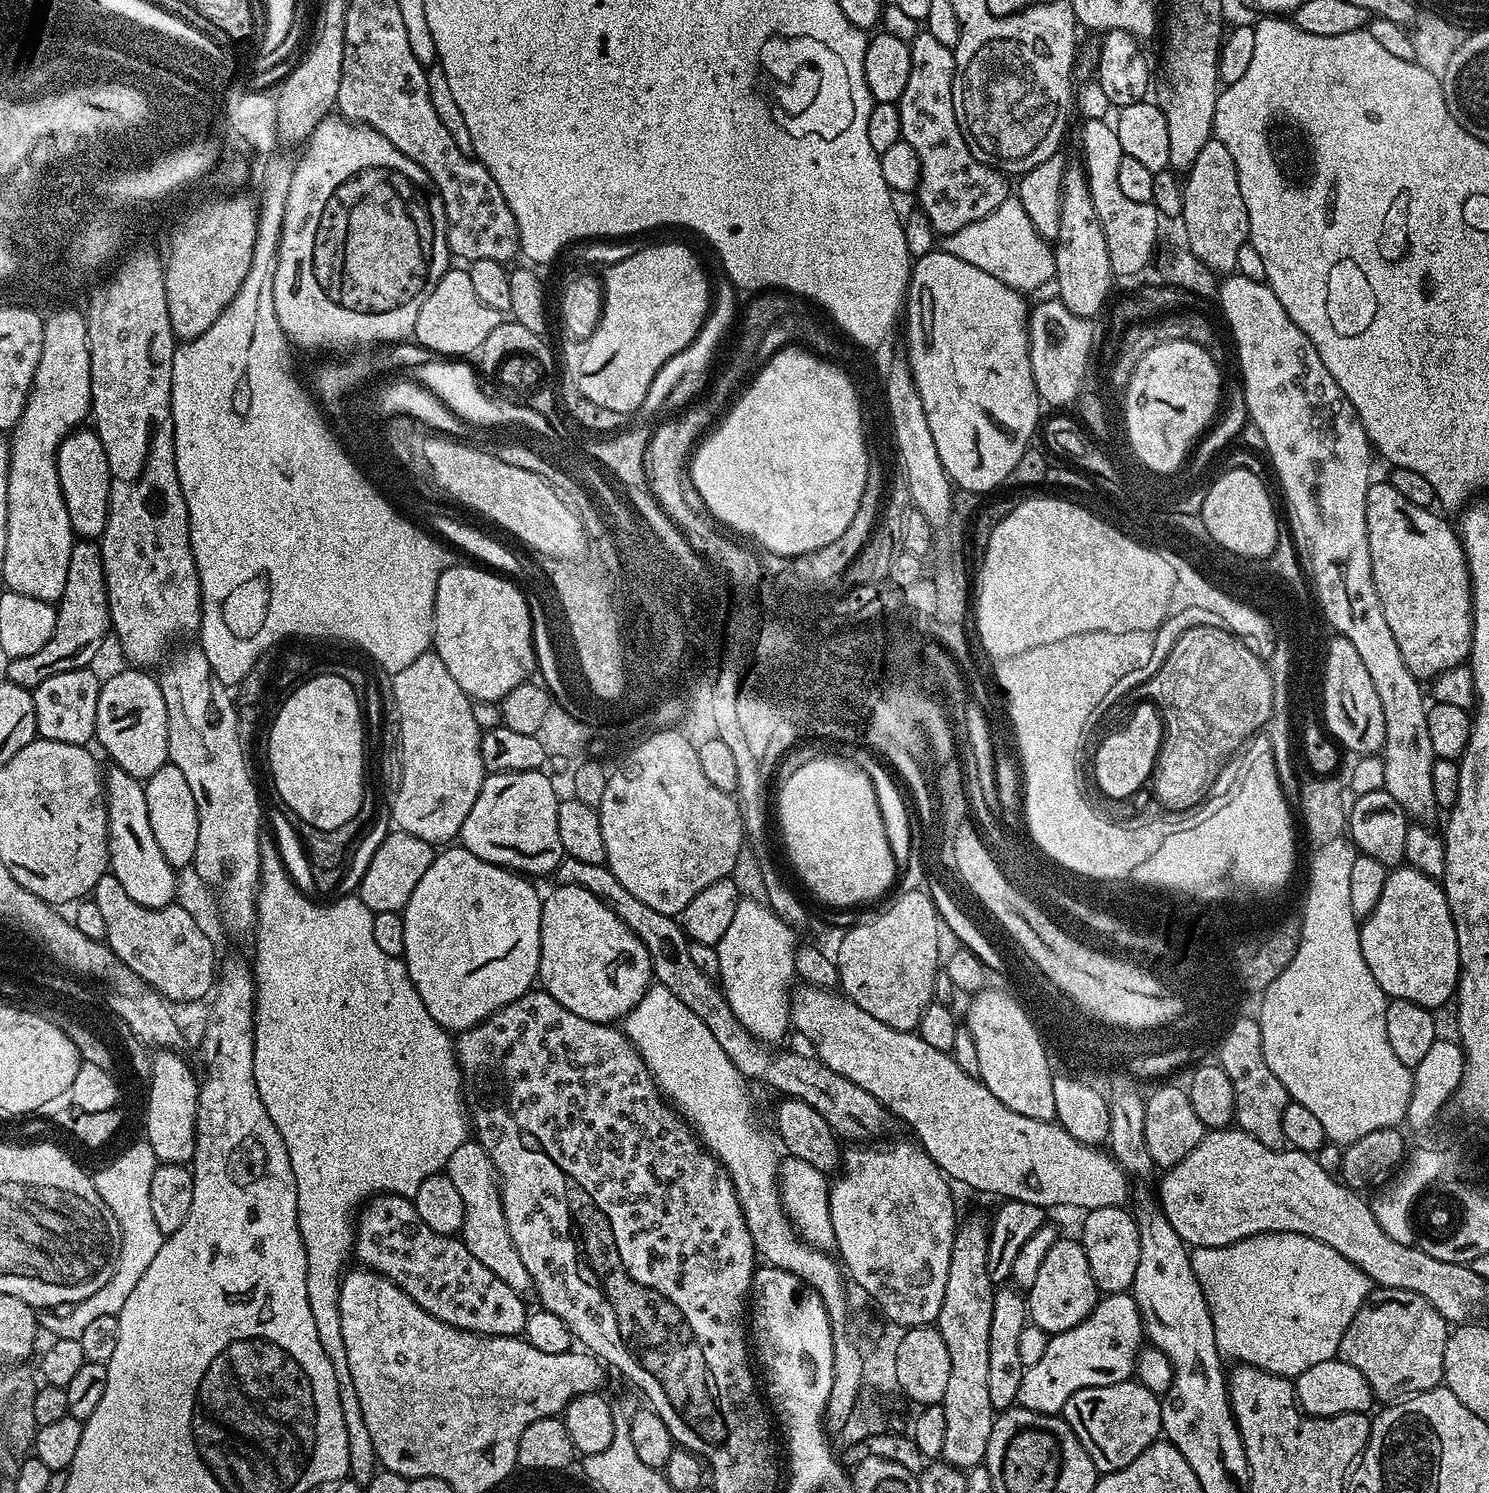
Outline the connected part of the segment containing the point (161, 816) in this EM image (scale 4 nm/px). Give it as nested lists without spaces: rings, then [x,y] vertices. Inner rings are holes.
[[[172,763],[162,765],[144,784],[146,810],[150,814],[150,830],[154,830],[154,839],[158,842],[166,862],[177,870],[191,865],[196,858],[198,846],[198,806],[194,806],[194,794],[186,783],[182,770]]]

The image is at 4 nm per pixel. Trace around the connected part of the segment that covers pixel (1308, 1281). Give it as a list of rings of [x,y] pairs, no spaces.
[[[1267,1232],[1266,1234],[1244,1238],[1230,1246],[1197,1248],[1191,1253],[1191,1257],[1192,1269],[1202,1286],[1202,1294],[1206,1298],[1208,1309],[1212,1315],[1214,1342],[1218,1342],[1221,1357],[1228,1362],[1236,1360],[1232,1362],[1237,1365],[1248,1364],[1251,1368],[1260,1368],[1275,1376],[1295,1378],[1302,1374],[1302,1370],[1310,1370],[1310,1366],[1318,1366],[1318,1362],[1333,1359],[1339,1353],[1342,1334],[1346,1334],[1346,1326],[1350,1326],[1354,1314],[1358,1314],[1358,1310],[1368,1299],[1368,1294],[1374,1287],[1368,1276],[1362,1274],[1362,1270],[1358,1270],[1358,1266],[1354,1266],[1354,1262],[1342,1258],[1342,1254],[1338,1254],[1338,1250],[1330,1250],[1330,1246],[1326,1246],[1314,1238],[1306,1238],[1297,1232]]]

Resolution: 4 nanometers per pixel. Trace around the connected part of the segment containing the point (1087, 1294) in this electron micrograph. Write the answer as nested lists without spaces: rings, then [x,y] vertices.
[[[1057,1238],[1050,1246],[1042,1266],[1034,1278],[1034,1286],[1026,1290],[1027,1319],[1049,1334],[1065,1332],[1078,1326],[1096,1309],[1098,1289],[1094,1274],[1090,1274],[1090,1262],[1086,1262],[1086,1250],[1079,1239]]]

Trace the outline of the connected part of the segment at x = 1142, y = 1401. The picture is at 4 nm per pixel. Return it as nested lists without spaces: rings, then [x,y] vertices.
[[[1135,1379],[1123,1380],[1110,1386],[1098,1386],[1097,1388],[1083,1388],[1074,1394],[1064,1404],[1062,1413],[1064,1421],[1074,1430],[1078,1442],[1090,1454],[1097,1473],[1117,1472],[1122,1466],[1130,1466],[1146,1446],[1150,1446],[1161,1435],[1160,1426],[1160,1402],[1161,1397],[1152,1393],[1146,1386]]]

